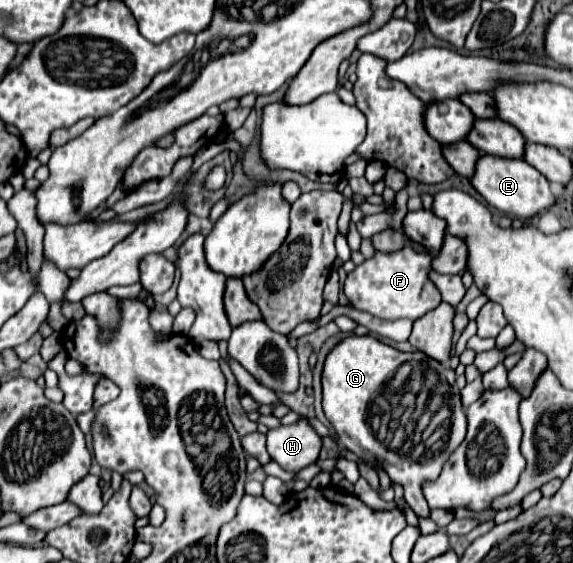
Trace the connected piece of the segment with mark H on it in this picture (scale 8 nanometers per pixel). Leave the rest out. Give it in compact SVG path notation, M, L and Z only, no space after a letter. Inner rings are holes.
M299 418L295 424L279 426L267 434L267 450L271 458L285 470L299 472L319 458L323 440L309 424Z

